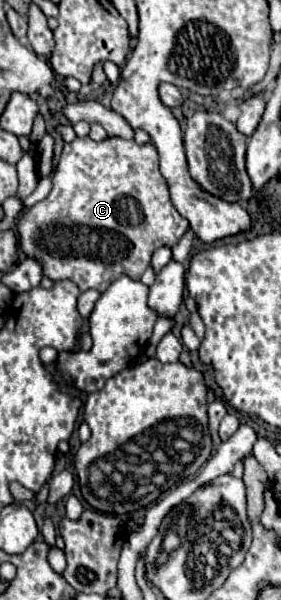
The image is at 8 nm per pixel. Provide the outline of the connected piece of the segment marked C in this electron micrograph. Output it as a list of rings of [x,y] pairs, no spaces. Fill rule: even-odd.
[[[77,137],[73,143],[67,143],[53,175],[51,193],[29,207],[17,221],[19,247],[25,255],[41,263],[45,277],[53,281],[69,279],[81,291],[97,289],[101,293],[121,275],[129,275],[137,281],[149,267],[153,251],[159,247],[173,247],[187,229],[189,223],[177,213],[169,195],[169,183],[159,171],[157,147],[151,141],[139,145],[133,139],[127,141],[121,137],[109,137],[101,143],[89,137]],[[55,227],[87,227],[87,235],[41,235]]]

